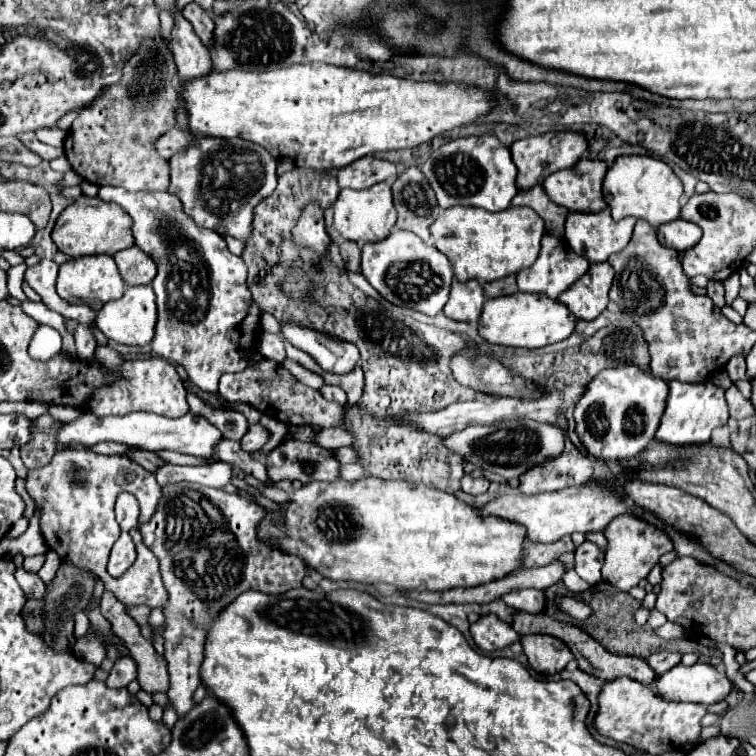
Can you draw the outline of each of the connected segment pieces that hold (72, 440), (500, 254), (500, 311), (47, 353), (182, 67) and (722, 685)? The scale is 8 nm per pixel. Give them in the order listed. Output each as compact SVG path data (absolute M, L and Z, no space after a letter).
M84 412L78 420L66 422L62 426L62 432L58 434L58 444L86 444L94 446L98 442L120 442L128 446L136 446L142 450L176 450L180 454L188 454L206 462L216 462L216 446L222 442L222 432L212 426L204 416L198 414L184 414L180 418L166 418L166 416L154 416L148 412L132 412L126 416L94 416L92 412Z
M454 206L442 210L436 222L430 226L434 246L448 256L458 282L474 278L478 282L492 282L532 266L544 232L546 228L542 218L532 208L506 208L492 214L480 208Z
M516 292L510 296L498 296L484 302L478 332L490 344L514 346L514 348L542 348L560 340L566 340L576 326L576 316L566 304L542 294Z
M40 324L36 328L36 334L34 334L32 342L30 342L28 352L30 352L30 356L34 360L46 362L46 360L50 360L52 356L56 356L60 352L60 346L62 346L60 334L54 328L50 328L46 324Z
M176 14L176 24L172 30L172 50L178 66L180 84L182 80L190 80L190 76L204 76L206 72L214 72L210 52L204 48L190 24L186 24L184 16Z
M696 662L694 666L678 664L670 672L656 680L656 692L666 700L698 702L710 706L726 700L734 692L734 684L724 672L718 672L712 664Z

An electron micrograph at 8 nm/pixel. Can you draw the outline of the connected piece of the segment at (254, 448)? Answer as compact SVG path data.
M256 422L256 424L250 424L248 426L248 432L244 434L244 438L242 438L242 450L246 450L246 452L258 452L268 440L270 440L270 430L266 428L266 426L262 426L260 422Z

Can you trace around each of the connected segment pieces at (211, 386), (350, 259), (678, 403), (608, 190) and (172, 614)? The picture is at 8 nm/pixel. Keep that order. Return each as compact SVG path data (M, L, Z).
M100 186L98 196L100 196L102 200L106 200L106 202L116 202L118 206L122 206L122 208L130 214L130 218L132 218L132 222L134 222L134 240L136 240L136 246L138 246L140 250L144 250L148 256L152 256L154 262L158 264L158 274L156 274L156 278L152 280L152 288L154 288L154 294L156 294L156 306L158 306L156 334L154 334L154 340L152 340L152 344L150 344L150 346L152 346L152 352L158 354L158 356L164 358L164 360L182 364L182 366L186 368L190 380L192 380L200 390L204 390L204 392L218 392L218 380L220 380L222 374L232 372L232 370L242 372L242 370L248 366L246 360L244 360L246 354L242 352L242 344L250 344L250 350L256 350L256 340L258 340L258 320L260 320L260 312L262 312L262 310L258 308L258 304L254 304L254 300L252 300L252 296L250 296L250 290L248 290L248 286L246 286L246 264L244 264L244 260L242 260L240 256L234 256L234 254L228 250L226 240L224 240L220 234L210 232L210 230L206 230L206 228L198 228L198 226L194 224L194 220L190 220L190 216L184 214L180 200L178 200L174 194L170 194L170 192L126 192L126 190L116 188L116 186Z
M356 242L340 244L340 254L344 260L344 268L350 272L360 272L360 248Z
M672 380L670 382L670 394L666 402L664 416L660 420L656 440L672 446L688 446L688 444L706 444L710 440L710 432L718 426L724 426L728 422L728 406L724 400L724 390L710 384L682 384Z
M618 156L604 178L604 200L612 210L614 220L626 216L648 220L654 228L680 218L682 182L672 168L652 156Z
M166 484L162 486L162 504L158 504L158 512L154 512L150 522L138 524L146 548L150 548L160 560L162 582L168 592L168 604L164 608L164 658L168 662L172 684L168 690L168 698L174 704L178 716L184 716L194 706L192 694L200 684L200 666L204 660L206 636L210 624L214 624L222 610L248 590L278 596L302 586L302 578L306 574L304 560L296 554L284 552L274 538L258 536L258 526L264 516L266 510L256 504L252 496L238 496L216 488L202 488L202 484Z

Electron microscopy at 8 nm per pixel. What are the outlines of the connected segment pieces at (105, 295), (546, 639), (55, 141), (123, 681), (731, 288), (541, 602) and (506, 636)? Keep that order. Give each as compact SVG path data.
M108 254L70 258L68 262L60 264L56 292L70 304L86 304L98 312L106 302L120 298L124 294L124 280L116 268L114 258Z
M530 634L522 638L522 648L528 664L538 674L556 674L574 658L570 648L548 634Z
M40 128L40 130L36 130L36 138L44 144L62 148L64 138L66 138L66 130L62 130L62 128Z
M124 656L124 660L116 660L114 668L110 670L110 676L106 684L110 688L126 688L132 680L136 680L138 674L138 664L132 656Z
M734 272L734 274L731 274L730 277L723 282L723 284L725 288L726 305L730 306L739 295L741 288L739 274Z
M518 590L518 592L510 592L502 598L508 606L522 610L522 612L532 612L532 614L540 614L546 608L546 596L544 590Z
M496 614L480 616L478 622L474 622L470 626L470 634L472 634L472 640L476 642L476 646L484 652L502 650L502 648L514 644L516 640L520 640L520 634L514 632L512 624L500 620Z

